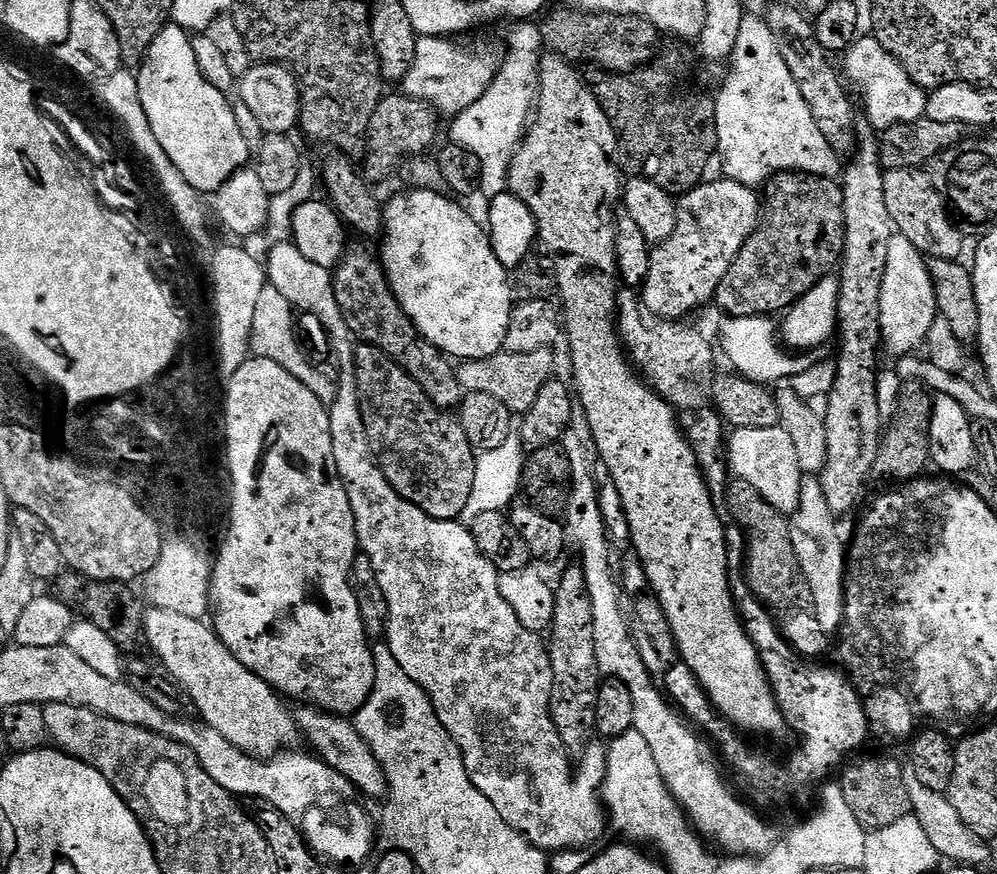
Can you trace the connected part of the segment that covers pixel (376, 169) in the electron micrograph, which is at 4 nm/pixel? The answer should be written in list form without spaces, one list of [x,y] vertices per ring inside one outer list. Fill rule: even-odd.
[[[403,94],[385,95],[374,110],[374,118],[370,118],[364,168],[362,164],[363,175],[372,182],[384,180],[391,172],[393,175],[407,158],[425,155],[429,151],[428,147],[436,140],[436,120],[438,121],[436,109],[418,98]]]

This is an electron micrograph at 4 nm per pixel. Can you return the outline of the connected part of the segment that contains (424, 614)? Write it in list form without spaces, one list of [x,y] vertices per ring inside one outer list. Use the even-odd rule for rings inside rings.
[[[287,242],[273,246],[272,251],[266,257],[266,273],[267,283],[276,287],[281,292],[283,298],[289,301],[293,309],[299,310],[301,308],[302,311],[309,312],[310,315],[317,316],[320,319],[320,324],[328,331],[328,336],[332,339],[332,348],[336,351],[337,358],[340,359],[340,389],[336,392],[336,401],[330,404],[328,408],[330,434],[332,435],[332,445],[334,446],[334,462],[338,466],[338,474],[344,480],[346,494],[350,498],[350,506],[354,510],[359,551],[370,558],[370,562],[376,571],[378,586],[382,586],[382,594],[386,598],[386,606],[388,607],[386,643],[390,646],[398,666],[402,666],[402,670],[406,670],[408,677],[430,698],[430,702],[434,706],[442,726],[450,734],[450,738],[454,738],[454,742],[462,754],[470,782],[474,782],[474,786],[478,790],[482,790],[482,794],[486,794],[486,798],[490,798],[490,802],[494,802],[494,810],[498,810],[498,814],[502,814],[502,818],[515,832],[522,833],[528,839],[528,843],[534,845],[535,848],[542,849],[546,854],[565,852],[568,848],[575,848],[577,850],[587,849],[587,844],[594,843],[603,834],[604,824],[606,828],[606,816],[602,811],[601,801],[598,799],[600,785],[604,782],[605,745],[603,743],[601,745],[596,744],[596,742],[589,743],[579,757],[579,760],[581,759],[580,769],[573,776],[568,773],[568,759],[570,759],[570,756],[560,742],[560,736],[556,732],[556,727],[550,714],[552,663],[548,657],[545,641],[537,633],[526,630],[526,626],[522,626],[522,622],[518,622],[518,614],[514,614],[514,610],[510,610],[510,602],[506,602],[506,598],[502,598],[502,594],[498,590],[500,573],[478,550],[478,542],[474,542],[471,531],[465,525],[463,528],[463,523],[455,520],[436,520],[433,516],[428,516],[418,506],[414,506],[408,500],[402,499],[392,489],[390,482],[384,477],[378,465],[376,465],[372,452],[368,449],[368,439],[364,433],[364,423],[360,417],[360,391],[356,385],[354,337],[342,318],[342,310],[338,310],[338,302],[334,298],[334,290],[332,289],[332,272],[322,266],[317,266],[314,262],[310,262],[308,258],[302,258],[302,254],[296,248],[295,243]]]

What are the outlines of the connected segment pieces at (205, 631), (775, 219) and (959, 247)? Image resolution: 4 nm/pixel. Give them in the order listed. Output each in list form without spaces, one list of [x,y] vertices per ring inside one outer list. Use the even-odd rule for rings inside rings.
[[[149,607],[142,616],[142,636],[150,647],[156,651],[158,659],[164,663],[163,671],[186,693],[187,699],[196,703],[200,711],[199,719],[209,724],[226,742],[230,742],[238,750],[242,750],[247,756],[267,758],[283,753],[291,749],[295,740],[298,740],[298,729],[291,711],[280,705],[281,699],[273,688],[258,674],[254,674],[226,645],[220,641],[219,636],[211,627],[207,628],[204,620],[186,618],[186,614],[174,614],[174,610],[162,610],[161,608]]]
[[[778,172],[767,181],[764,190],[760,223],[716,290],[714,304],[721,308],[725,317],[771,317],[774,312],[783,313],[801,300],[823,276],[829,275],[844,255],[844,190],[835,179],[807,176],[804,172]]]
[[[889,168],[884,174],[884,201],[886,210],[892,219],[895,231],[905,236],[925,257],[934,260],[960,260],[964,252],[964,236],[956,229],[954,221],[948,217],[950,213],[946,197],[941,189],[936,187],[935,180],[927,171],[919,168]]]

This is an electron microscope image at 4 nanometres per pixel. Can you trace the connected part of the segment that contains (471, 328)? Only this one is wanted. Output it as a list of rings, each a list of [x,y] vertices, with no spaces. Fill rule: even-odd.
[[[418,189],[401,191],[401,196],[396,196],[392,201],[387,201],[384,208],[384,231],[382,233],[382,241],[384,240],[384,256],[382,255],[382,267],[385,276],[388,277],[388,285],[392,287],[392,293],[398,298],[398,302],[402,306],[402,310],[406,310],[406,314],[414,322],[414,326],[424,335],[429,342],[435,346],[439,352],[451,358],[456,362],[466,360],[481,360],[482,358],[490,358],[494,354],[504,351],[504,343],[506,342],[506,330],[510,330],[510,318],[514,307],[514,299],[512,300],[513,285],[510,283],[510,272],[502,266],[502,262],[498,262],[498,258],[492,249],[492,241],[488,238],[488,233],[480,224],[467,212],[464,208],[459,208],[455,204],[455,199],[449,198],[447,195],[440,193],[432,193],[428,190]]]

